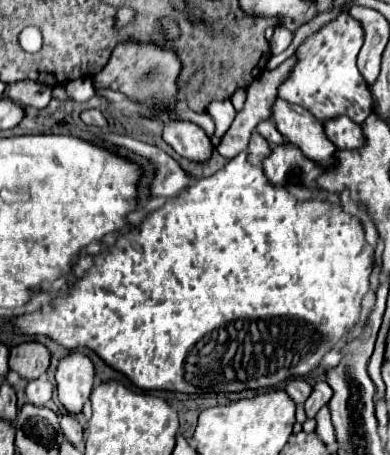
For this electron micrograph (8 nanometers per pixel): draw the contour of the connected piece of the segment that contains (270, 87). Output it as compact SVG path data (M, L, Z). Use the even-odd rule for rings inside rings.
M291 55L289 59L285 59L279 67L275 69L265 69L249 87L247 87L247 99L245 99L245 105L243 109L236 114L236 117L229 127L229 131L223 135L217 151L225 157L225 159L233 159L237 153L241 153L245 147L247 147L247 141L251 138L251 133L255 131L257 125L265 119L271 119L271 107L277 99L277 87L283 83L285 77L289 77L289 71L291 71L291 65L295 63L295 55Z

